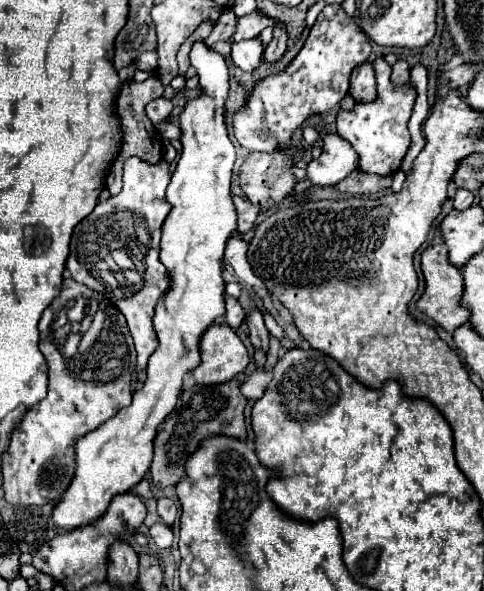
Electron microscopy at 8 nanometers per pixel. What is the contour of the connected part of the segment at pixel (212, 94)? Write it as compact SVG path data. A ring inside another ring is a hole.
M197 42L191 50L191 66L195 66L199 76L199 86L205 90L203 96L197 100L191 100L185 110L181 112L179 124L181 124L181 144L183 152L177 162L177 168L171 176L169 188L167 188L167 200L171 202L173 210L169 212L165 224L163 224L163 238L161 238L161 264L165 264L171 286L155 306L155 318L153 326L159 338L157 350L151 354L147 364L147 380L141 390L133 394L131 406L119 410L111 420L101 424L97 430L85 434L77 440L77 470L71 486L63 494L61 502L53 510L53 522L59 528L73 530L79 526L87 526L97 520L103 512L107 512L111 500L119 494L127 494L133 486L137 486L143 476L147 474L151 460L153 460L153 440L157 436L159 424L173 412L181 386L183 376L191 370L195 370L201 362L199 358L199 340L203 332L209 328L211 322L215 322L225 312L225 280L221 276L223 270L223 252L227 240L237 232L237 214L231 200L231 170L235 162L235 148L227 136L225 128L225 116L223 106L229 92L229 66L217 52L209 50L203 42Z

